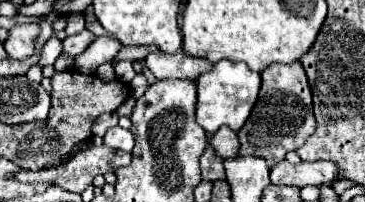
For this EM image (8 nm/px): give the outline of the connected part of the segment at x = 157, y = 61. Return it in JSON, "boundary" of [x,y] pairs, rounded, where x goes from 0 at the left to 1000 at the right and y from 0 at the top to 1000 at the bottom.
{"boundary":[[[501,252],[479,272],[458,262],[408,262],[397,322],[430,391],[540,391],[551,361],[573,351],[584,322],[545,282],[518,282]]]}

